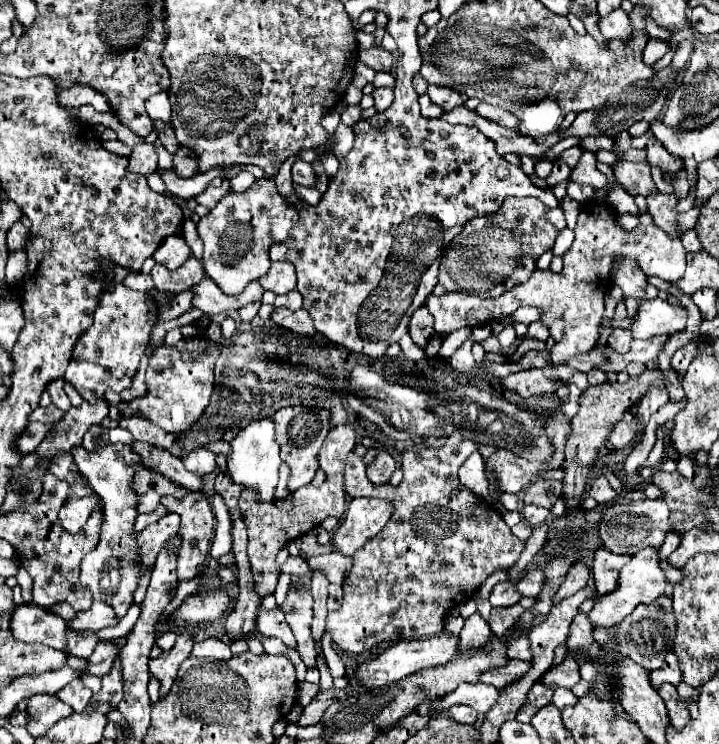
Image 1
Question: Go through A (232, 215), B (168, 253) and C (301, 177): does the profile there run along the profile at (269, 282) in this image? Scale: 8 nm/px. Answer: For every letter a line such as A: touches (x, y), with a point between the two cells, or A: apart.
A: touches (266, 272)
B: apart
C: apart

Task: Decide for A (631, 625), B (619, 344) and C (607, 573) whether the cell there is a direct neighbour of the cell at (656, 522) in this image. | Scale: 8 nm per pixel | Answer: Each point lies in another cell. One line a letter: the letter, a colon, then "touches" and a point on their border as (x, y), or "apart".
A: apart
B: apart
C: touches (614, 552)

